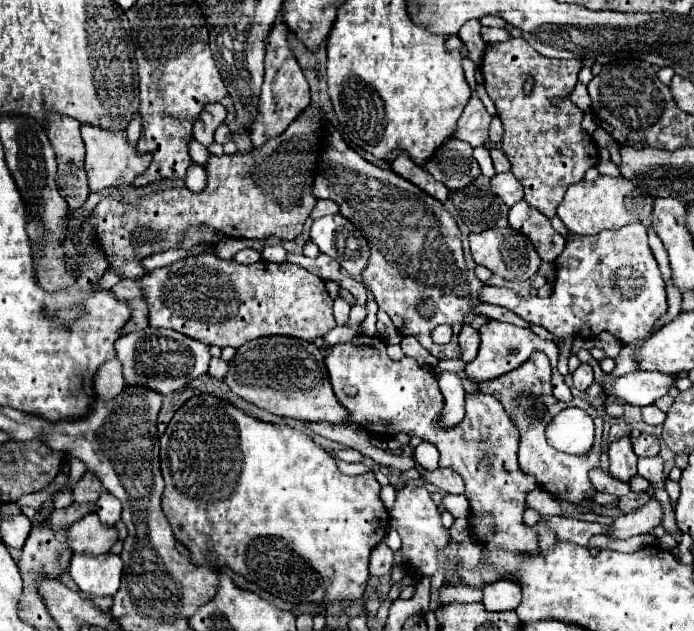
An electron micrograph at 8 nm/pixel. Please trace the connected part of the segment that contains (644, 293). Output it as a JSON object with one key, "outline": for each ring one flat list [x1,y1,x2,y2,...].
{"outline":[[636,221,630,223,618,231,602,231,598,235,570,235,566,241,566,247,562,255,554,261,556,265,556,281,552,295,546,299,532,297,522,301,514,291,504,289,504,287,484,287,480,291,480,299,484,303,492,305,502,305,516,315,520,315,524,321,538,323,544,329,548,329,556,337,594,337,602,331,612,333,618,337,624,345,634,343,642,339,654,325,654,321,666,313,668,309,668,299,666,299,666,283,662,279,660,267,652,255,652,249,648,245,648,235,644,223]]}

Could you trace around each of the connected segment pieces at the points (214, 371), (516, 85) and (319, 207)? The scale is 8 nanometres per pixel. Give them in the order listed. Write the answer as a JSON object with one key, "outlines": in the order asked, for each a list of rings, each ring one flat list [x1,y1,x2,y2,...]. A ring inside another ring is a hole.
{"outlines":[[[212,359,210,361,210,369,208,369,208,373,212,375,212,377,218,377,218,379,222,379,226,373,228,373,228,361,224,361,224,359]],[[522,37,506,43,488,43,482,57,482,77,488,97,496,105,496,115,504,125,504,137,500,143,486,141,488,151,502,151,512,163,512,173,524,187,524,199,538,207,548,217,556,215,558,203,564,199,566,187,580,183,590,167,596,167,598,147,590,133,582,129,584,111,570,99,552,105,552,97,568,97,578,83,578,71,582,69,580,59,550,59,540,55],[532,79,534,91,524,95,522,85]],[[320,199,310,215,312,215,312,219,318,219,318,217,322,217,322,215,336,215,336,213,338,213,338,205,336,205,334,201,330,201,330,199]]]}

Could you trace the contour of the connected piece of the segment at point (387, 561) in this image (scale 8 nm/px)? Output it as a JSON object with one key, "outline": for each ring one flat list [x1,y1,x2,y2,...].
{"outline":[[380,541,370,553,370,575,374,577,386,575,392,567,392,559,394,559,392,549,384,541]]}

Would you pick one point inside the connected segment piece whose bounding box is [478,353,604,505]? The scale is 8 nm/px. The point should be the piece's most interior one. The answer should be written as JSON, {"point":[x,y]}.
{"point":[526,393]}

